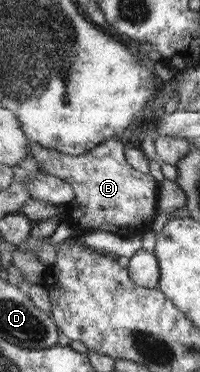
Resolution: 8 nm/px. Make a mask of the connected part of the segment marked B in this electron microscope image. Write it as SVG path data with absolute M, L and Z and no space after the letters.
M111 138L94 147L94 150L84 155L65 155L38 144L31 144L34 160L42 164L44 172L54 177L59 177L69 183L75 191L74 199L68 203L67 211L62 215L74 225L76 231L106 231L122 238L130 238L136 235L144 236L150 232L152 219L156 215L156 191L158 183L153 175L142 174L133 165L129 164L128 157L125 156L124 144L117 138Z

